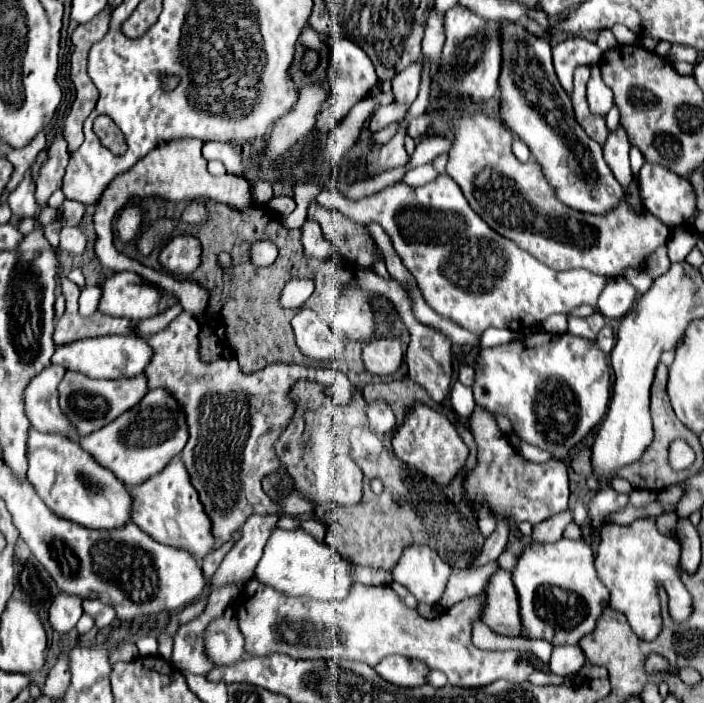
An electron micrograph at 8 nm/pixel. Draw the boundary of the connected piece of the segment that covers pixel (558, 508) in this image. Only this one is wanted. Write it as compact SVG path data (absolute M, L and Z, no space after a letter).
M475 406L469 416L469 430L477 444L477 464L463 478L463 496L475 514L481 514L483 510L497 518L509 514L509 526L521 522L531 522L535 526L545 518L567 510L569 480L567 466L561 460L551 458L545 464L525 460L501 432L495 416L481 406Z

